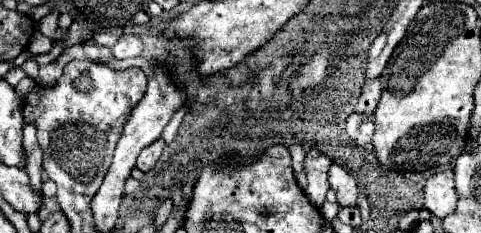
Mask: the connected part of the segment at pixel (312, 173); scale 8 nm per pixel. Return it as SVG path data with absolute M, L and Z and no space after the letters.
M310 150L304 160L304 172L308 178L306 196L316 208L322 208L322 204L326 202L326 192L330 190L328 186L328 166L330 164L332 164L330 158L322 154L320 150Z

